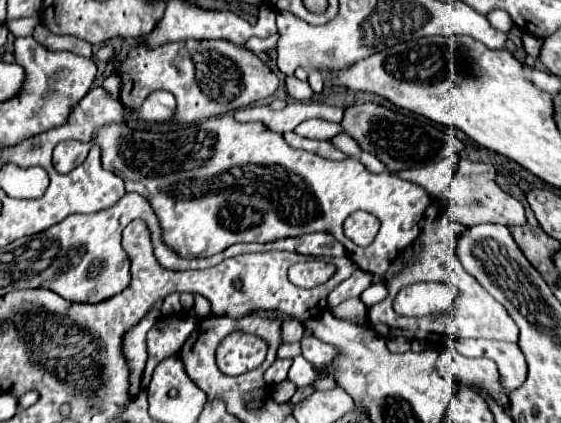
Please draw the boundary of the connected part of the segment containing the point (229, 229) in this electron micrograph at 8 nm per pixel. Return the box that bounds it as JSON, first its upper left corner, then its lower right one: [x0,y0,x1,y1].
[94,112,432,276]

